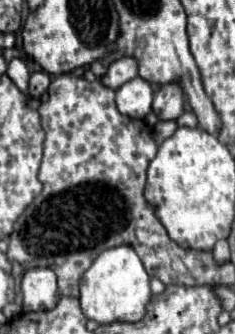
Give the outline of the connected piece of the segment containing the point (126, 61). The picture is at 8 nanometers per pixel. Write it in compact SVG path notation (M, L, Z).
M123 57L123 59L117 59L113 65L109 65L109 71L103 77L97 77L91 69L87 69L83 77L87 81L99 81L109 89L119 89L123 83L137 77L137 63L131 57Z

